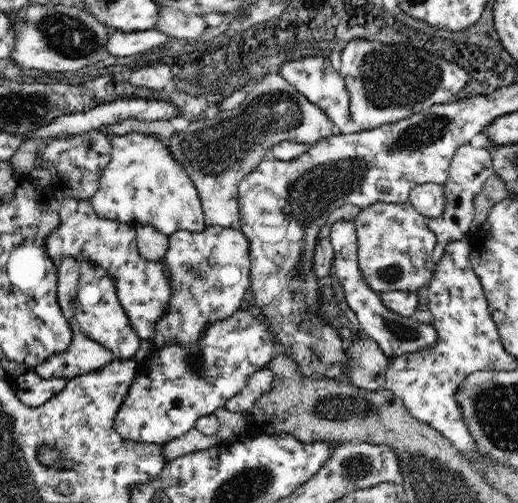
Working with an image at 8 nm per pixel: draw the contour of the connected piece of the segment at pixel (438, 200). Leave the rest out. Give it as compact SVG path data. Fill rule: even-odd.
M437 183L415 185L408 195L408 201L427 218L440 217L445 208L444 192L444 186Z

